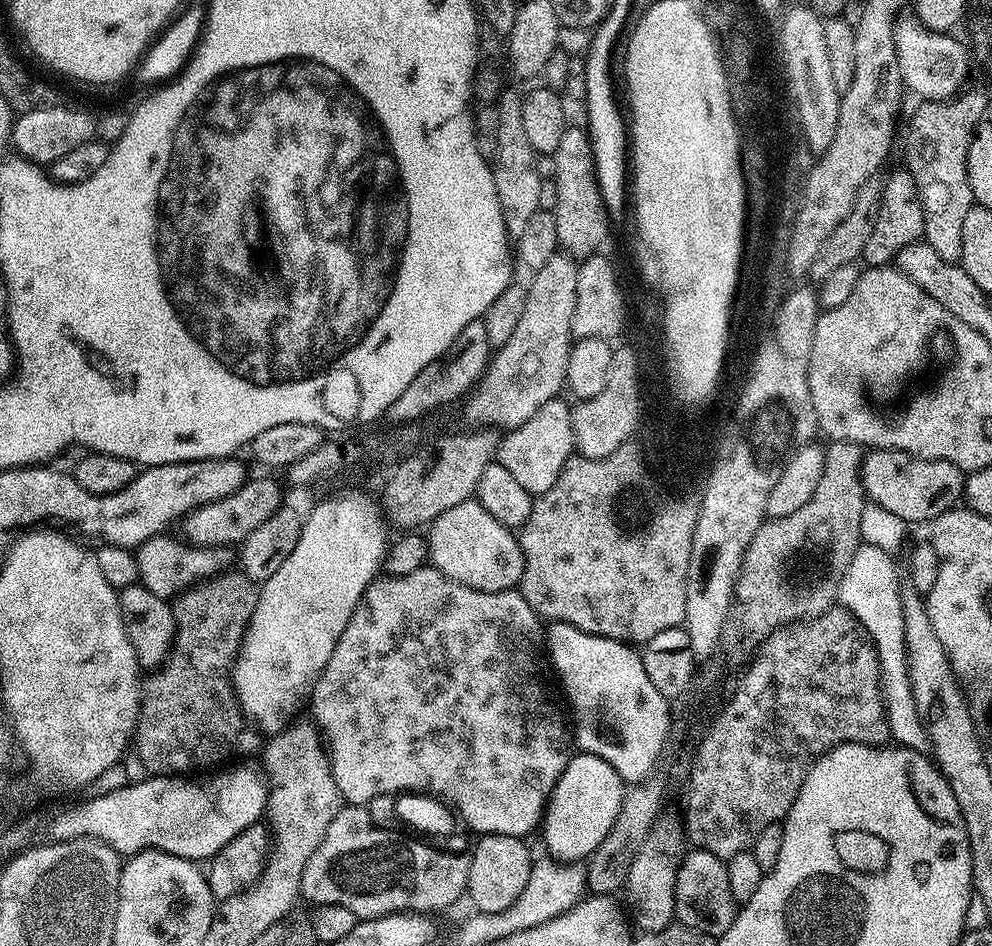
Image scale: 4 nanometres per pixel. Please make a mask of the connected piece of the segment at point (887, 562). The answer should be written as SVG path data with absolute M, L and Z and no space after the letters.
M861 543L856 548L839 583L837 601L867 631L876 648L880 664L880 682L886 680L906 680L908 657L905 654L905 619L902 616L902 604L898 576L892 562L893 557L874 544Z

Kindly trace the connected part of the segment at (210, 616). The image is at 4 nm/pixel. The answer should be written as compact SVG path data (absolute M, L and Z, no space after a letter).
M225 570L186 588L175 597L172 613L176 619L176 638L172 651L163 666L147 673L142 684L140 717L136 723L134 752L136 748L149 773L157 776L192 774L195 768L208 770L228 762L223 760L231 756L240 756L251 748L261 747L261 733L254 730L248 717L241 712L230 675L230 669L240 655L240 643L244 641L248 623L256 609L257 595L257 581L245 572Z

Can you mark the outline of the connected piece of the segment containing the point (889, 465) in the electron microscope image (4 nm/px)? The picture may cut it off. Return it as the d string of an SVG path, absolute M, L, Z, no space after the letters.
M877 448L865 455L860 465L860 481L865 497L871 503L898 514L909 525L919 520L931 522L947 512L964 495L965 473L945 460L923 460L909 452L897 452L895 448Z

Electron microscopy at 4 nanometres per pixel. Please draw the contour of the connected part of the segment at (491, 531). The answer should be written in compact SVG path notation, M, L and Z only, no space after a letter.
M474 498L450 506L446 514L427 525L428 559L446 578L462 582L483 592L510 592L519 585L524 569L524 555L513 529L502 526Z

